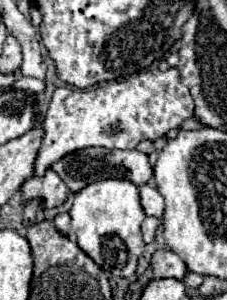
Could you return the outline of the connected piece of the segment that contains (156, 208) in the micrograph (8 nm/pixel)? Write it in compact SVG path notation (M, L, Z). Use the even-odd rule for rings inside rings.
M141 185L139 187L139 195L141 195L141 205L145 209L147 215L153 215L157 219L163 219L163 213L165 213L165 203L163 203L163 197L161 193L157 191L157 187L153 185Z

